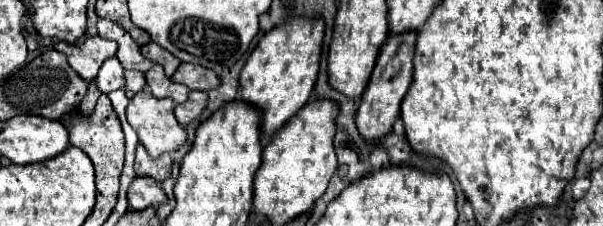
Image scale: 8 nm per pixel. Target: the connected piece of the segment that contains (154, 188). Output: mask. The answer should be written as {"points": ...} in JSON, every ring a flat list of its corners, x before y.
{"points":[[136,178,128,188,128,204,132,210,144,210,148,206,158,206,166,202,166,192,156,180]]}

